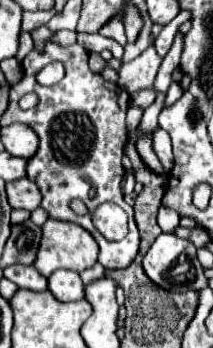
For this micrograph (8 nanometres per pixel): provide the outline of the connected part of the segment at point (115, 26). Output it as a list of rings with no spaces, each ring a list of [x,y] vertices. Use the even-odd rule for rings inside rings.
[[[116,17],[116,19],[112,19],[112,21],[108,23],[108,25],[104,25],[104,27],[100,29],[100,35],[104,35],[104,37],[110,37],[110,39],[118,41],[120,45],[126,45],[126,35],[124,35],[124,25],[122,25],[120,17]]]

